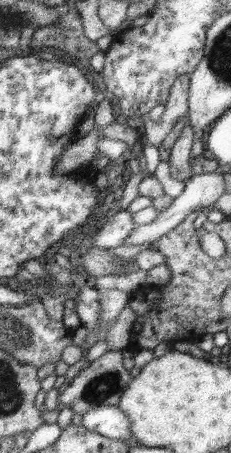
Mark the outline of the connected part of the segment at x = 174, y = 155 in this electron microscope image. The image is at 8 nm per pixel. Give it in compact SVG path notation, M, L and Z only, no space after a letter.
M187 122L175 145L171 148L171 157L168 158L171 176L185 183L195 174L191 164L194 133L192 125Z

